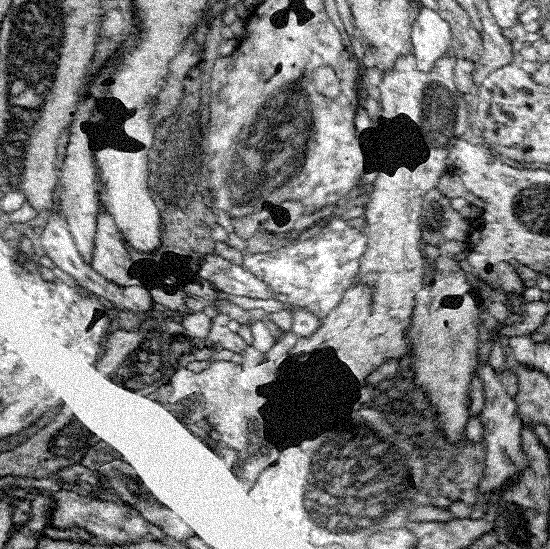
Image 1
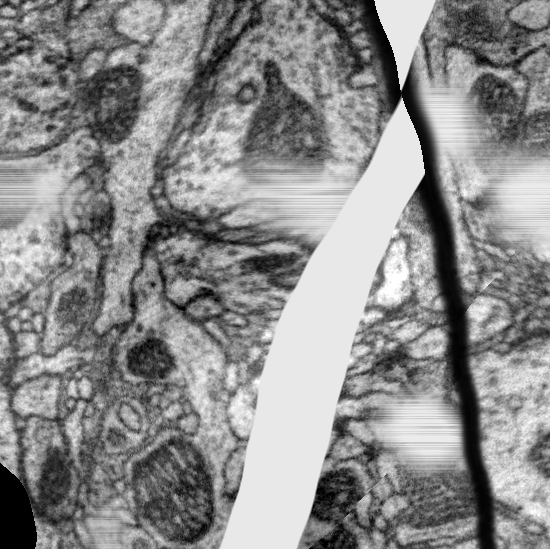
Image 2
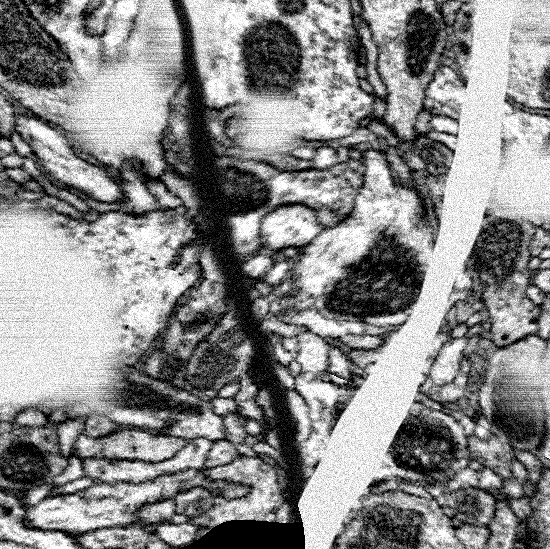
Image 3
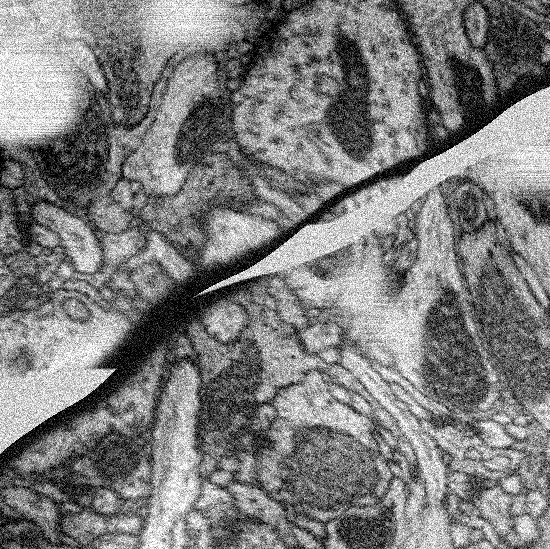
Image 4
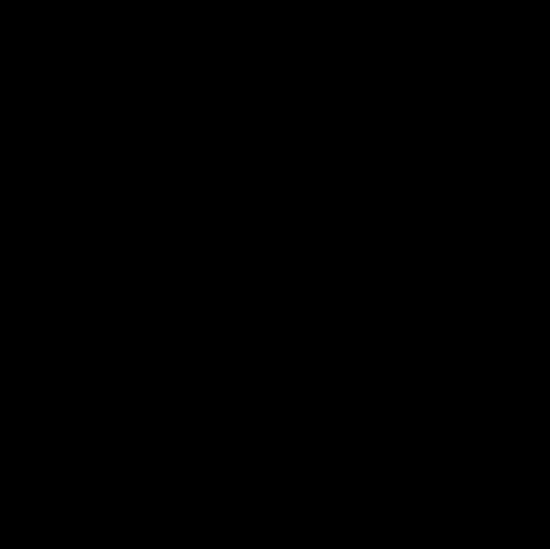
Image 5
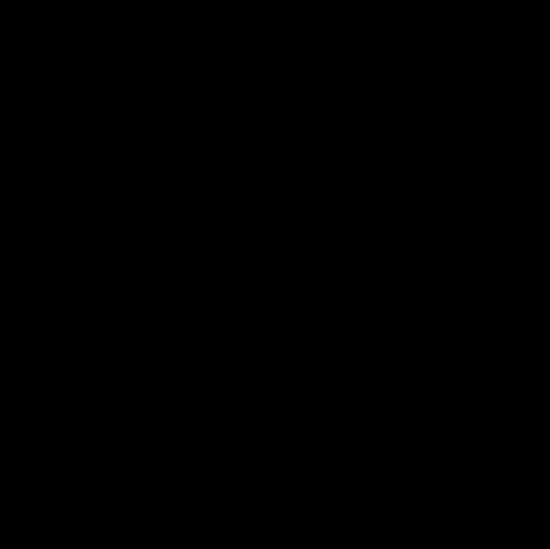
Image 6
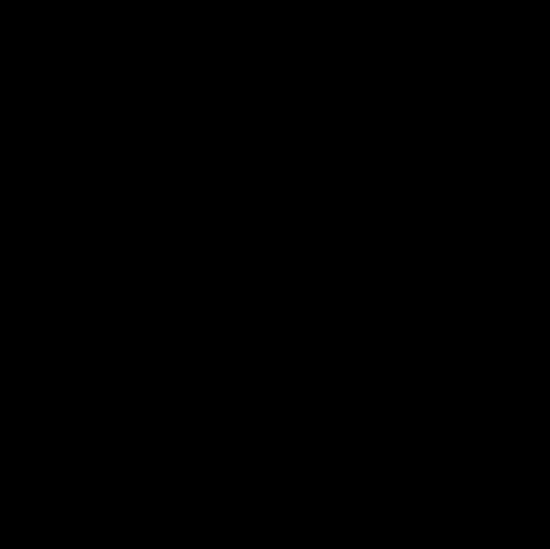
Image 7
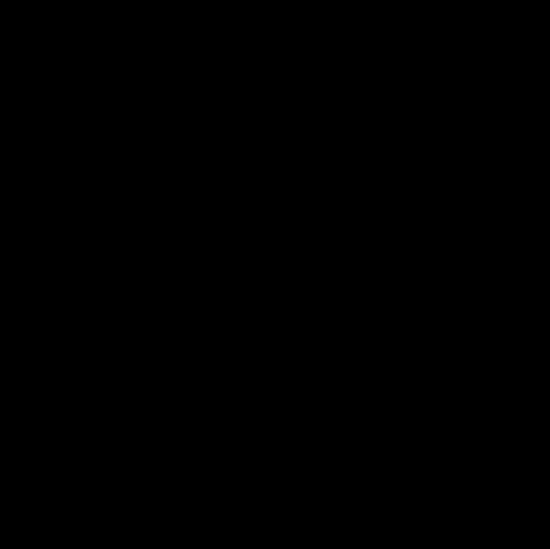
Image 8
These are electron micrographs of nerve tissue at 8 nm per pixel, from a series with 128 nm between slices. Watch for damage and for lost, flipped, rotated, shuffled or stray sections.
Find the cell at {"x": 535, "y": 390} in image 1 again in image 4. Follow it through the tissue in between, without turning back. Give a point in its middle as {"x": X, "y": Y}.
{"x": 517, "y": 330}

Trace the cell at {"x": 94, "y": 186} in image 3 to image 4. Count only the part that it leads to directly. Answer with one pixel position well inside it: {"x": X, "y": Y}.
{"x": 78, "y": 239}

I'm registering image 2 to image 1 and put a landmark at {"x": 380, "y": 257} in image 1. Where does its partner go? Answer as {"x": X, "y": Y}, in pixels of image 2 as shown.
{"x": 136, "y": 256}

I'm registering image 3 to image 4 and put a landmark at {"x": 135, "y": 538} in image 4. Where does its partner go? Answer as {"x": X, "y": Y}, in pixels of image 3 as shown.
{"x": 131, "y": 460}

